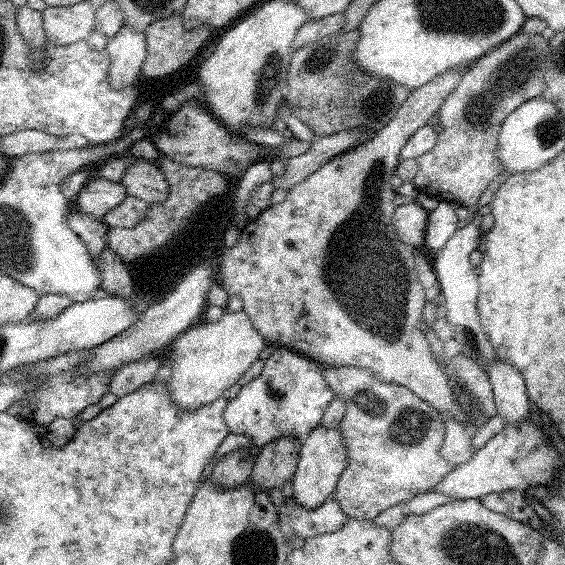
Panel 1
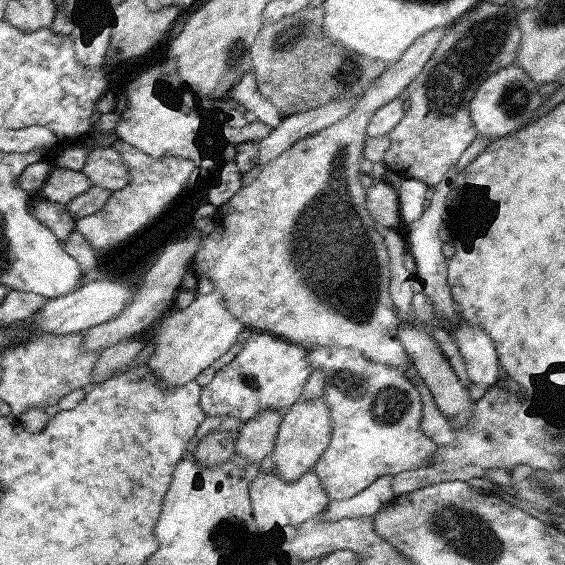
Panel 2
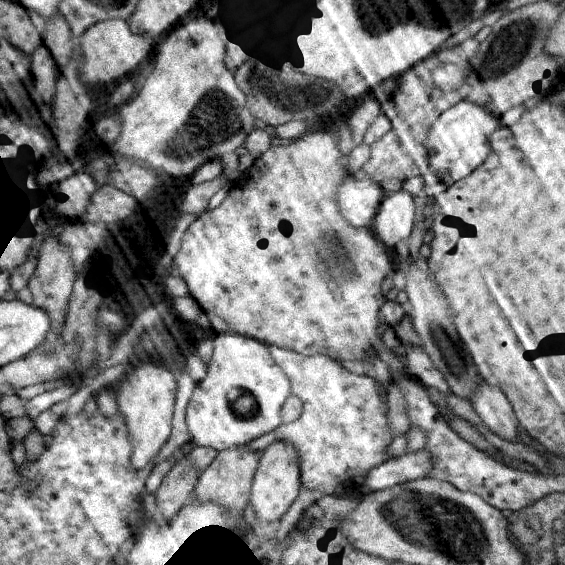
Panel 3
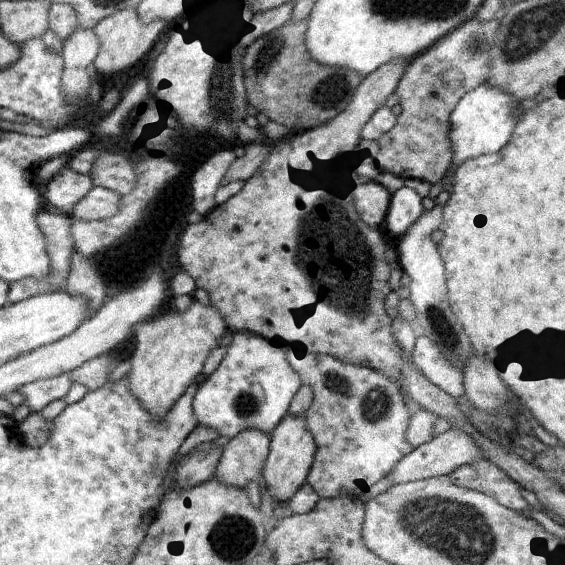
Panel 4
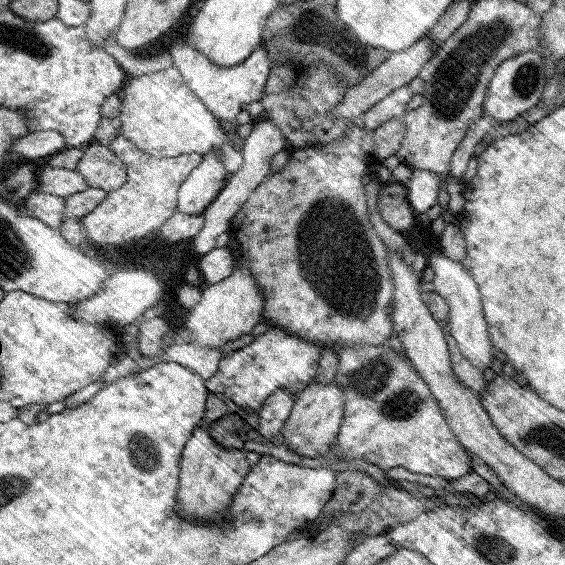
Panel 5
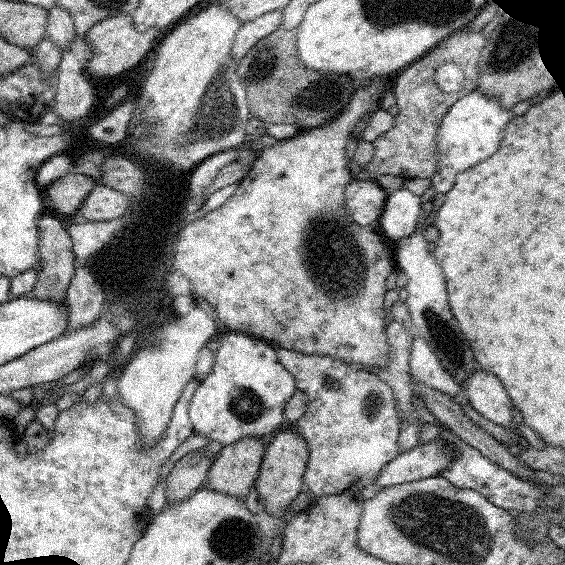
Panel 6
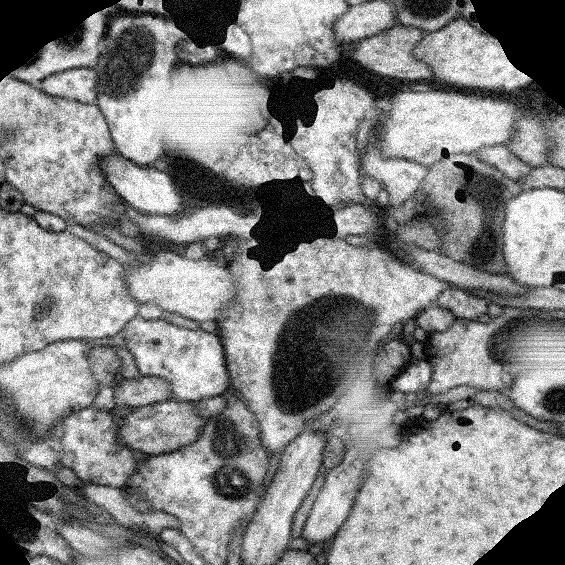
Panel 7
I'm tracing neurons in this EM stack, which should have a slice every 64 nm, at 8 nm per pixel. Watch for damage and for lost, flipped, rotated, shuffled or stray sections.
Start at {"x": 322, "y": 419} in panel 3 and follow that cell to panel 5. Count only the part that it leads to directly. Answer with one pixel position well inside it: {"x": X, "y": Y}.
{"x": 393, "y": 419}

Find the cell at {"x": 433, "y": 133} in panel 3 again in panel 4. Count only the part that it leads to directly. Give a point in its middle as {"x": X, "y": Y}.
{"x": 483, "y": 123}

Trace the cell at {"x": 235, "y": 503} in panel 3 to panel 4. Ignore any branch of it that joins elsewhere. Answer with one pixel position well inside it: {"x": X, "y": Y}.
{"x": 244, "y": 458}

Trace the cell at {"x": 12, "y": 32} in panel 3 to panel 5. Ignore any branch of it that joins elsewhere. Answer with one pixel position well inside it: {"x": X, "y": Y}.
{"x": 39, "y": 5}

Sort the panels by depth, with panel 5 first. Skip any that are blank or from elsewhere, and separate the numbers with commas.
5, 7, 2, 1, 4, 6, 3

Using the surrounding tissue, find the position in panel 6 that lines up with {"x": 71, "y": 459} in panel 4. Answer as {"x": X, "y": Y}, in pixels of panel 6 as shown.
{"x": 71, "y": 459}

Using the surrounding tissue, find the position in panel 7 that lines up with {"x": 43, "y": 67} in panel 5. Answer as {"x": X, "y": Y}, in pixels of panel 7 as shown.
{"x": 297, "y": 0}

